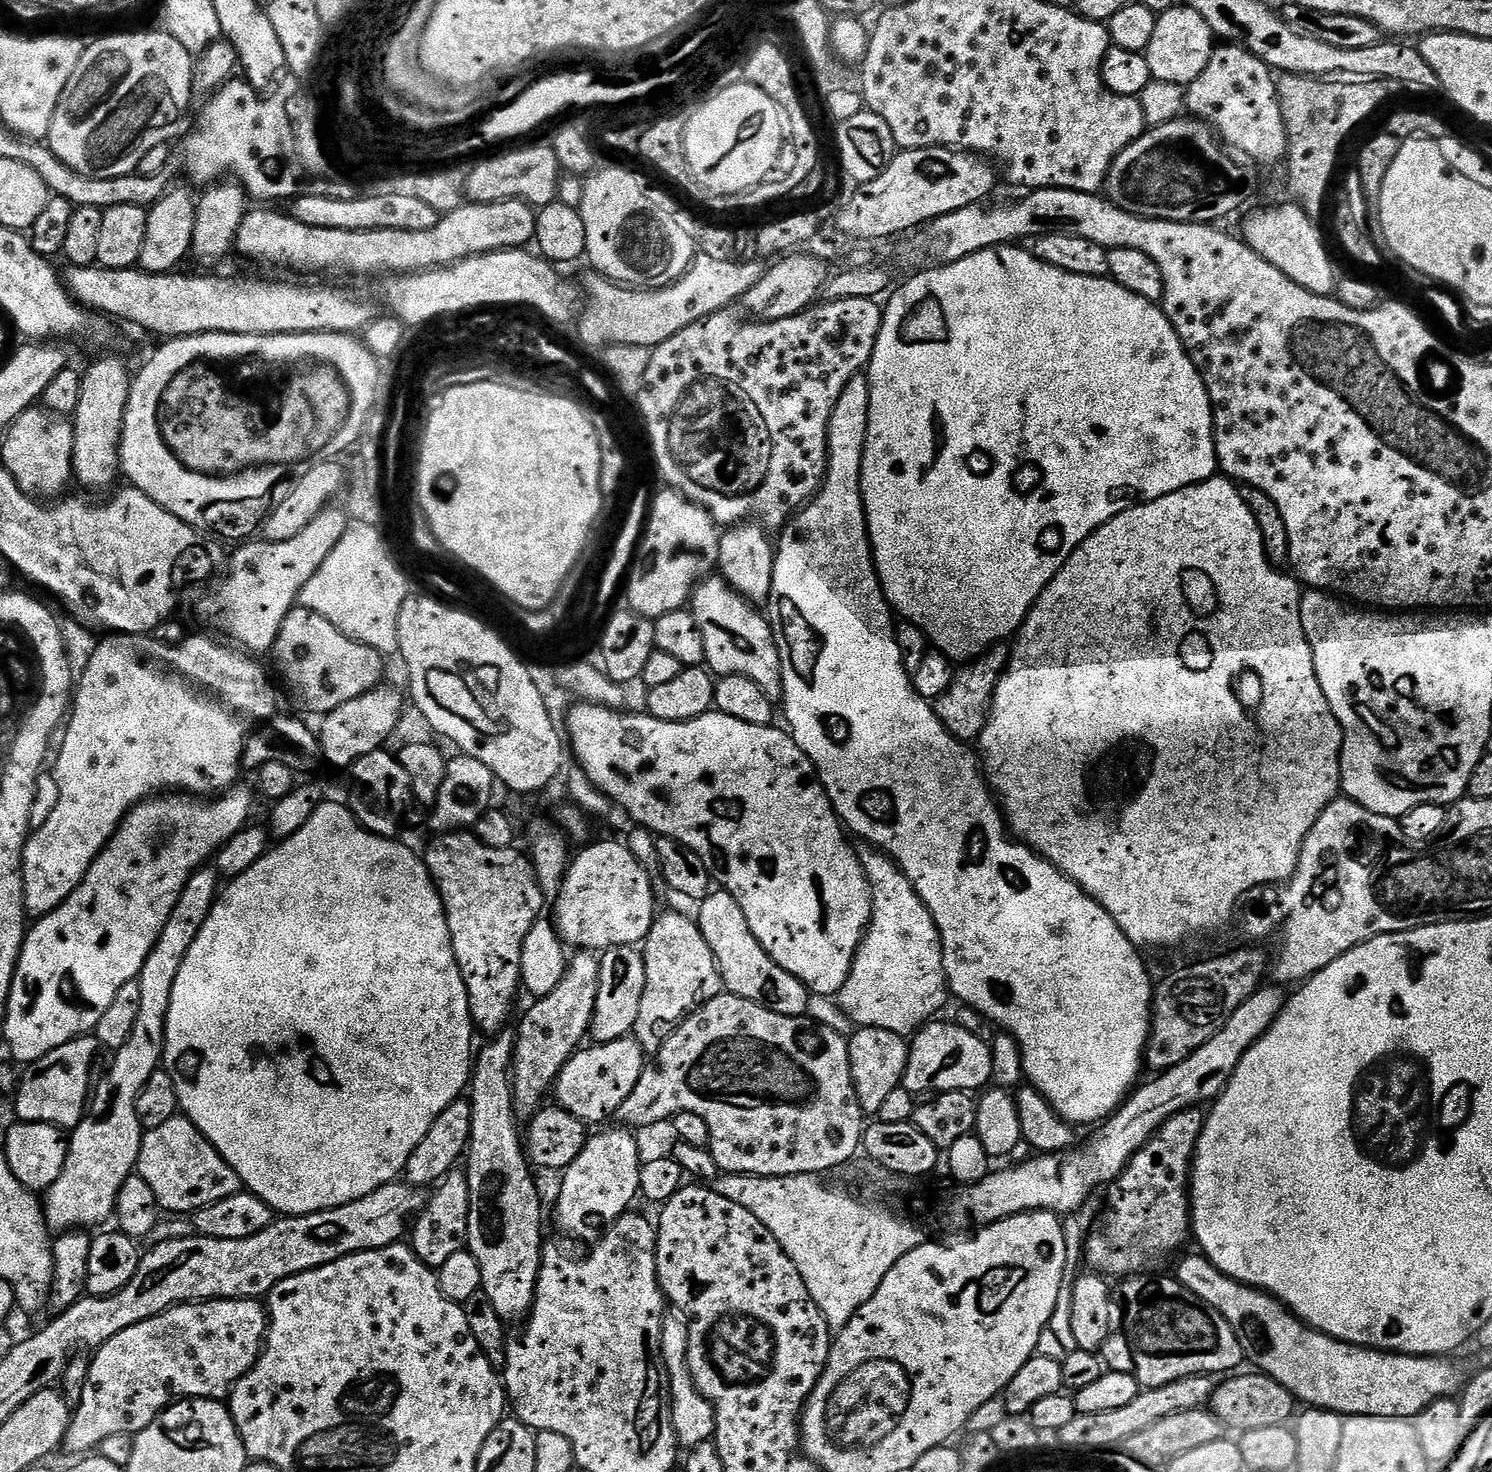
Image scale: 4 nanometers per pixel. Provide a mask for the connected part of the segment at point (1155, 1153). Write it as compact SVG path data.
M1187 1108L1171 1116L1156 1135L1136 1151L1115 1185L1107 1189L1108 1209L1100 1220L1100 1228L1094 1229L1084 1244L1084 1256L1093 1273L1103 1274L1108 1278L1131 1278L1141 1274L1159 1273L1160 1264L1166 1263L1172 1255L1175 1257L1181 1251L1179 1248L1190 1240L1190 1169L1200 1131L1204 1129L1204 1118L1205 1113L1200 1108Z

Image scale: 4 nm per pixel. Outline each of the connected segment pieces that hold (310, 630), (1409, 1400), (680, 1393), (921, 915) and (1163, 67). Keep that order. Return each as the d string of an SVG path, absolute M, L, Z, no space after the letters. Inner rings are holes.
M299 606L286 614L282 622L282 630L278 634L276 644L270 653L271 659L276 659L276 664L280 667L280 676L284 679L286 687L292 691L292 696L308 712L320 712L327 714L338 706L366 694L371 688L381 687L384 676L385 657L375 652L370 646L360 644L356 640L351 640L346 634L342 634L322 614L312 612L308 608Z
M1195 1255L1179 1257L1180 1265L1174 1271L1176 1281L1222 1314L1242 1346L1245 1361L1286 1386L1301 1405L1339 1412L1345 1418L1377 1416L1411 1421L1435 1400L1455 1397L1466 1383L1463 1370L1448 1356L1405 1356L1330 1338L1309 1328L1267 1292L1222 1274L1204 1255Z
M665 1311L662 1338L660 1339L660 1357L664 1360L666 1384L670 1389L672 1425L676 1431L677 1441L688 1450L699 1444L709 1443L716 1435L716 1415L714 1414L714 1406L696 1389L696 1383L690 1374L688 1320L681 1312Z
M867 850L859 853L860 864L864 867L864 873L868 879L868 885L872 891L872 921L868 923L868 927L864 929L864 936L860 939L860 945L856 951L856 957L852 960L852 969L846 978L846 982L842 986L842 990L838 993L838 1003L840 1008L852 1019L853 1025L862 1028L881 1028L882 1030L890 1030L901 1034L912 1034L921 1026L929 1023L933 1019L935 1012L940 1012L944 1008L944 1003L950 1000L950 989L948 987L948 979L944 973L944 947L940 941L940 931L934 922L934 918L930 914L930 910L922 902L920 895L914 890L914 886L910 882L910 878L906 878L906 874L900 867L893 862L888 856L879 850Z
M1173 6L1157 15L1146 55L1152 79L1187 86L1195 82L1202 70L1206 70L1213 51L1214 37L1210 26L1206 26L1206 18L1202 18L1198 10Z

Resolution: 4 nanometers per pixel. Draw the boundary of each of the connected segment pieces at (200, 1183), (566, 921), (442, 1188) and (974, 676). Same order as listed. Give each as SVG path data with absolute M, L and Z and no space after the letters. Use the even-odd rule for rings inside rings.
M183 1114L143 1133L136 1167L138 1175L154 1190L154 1198L158 1198L161 1209L168 1214L191 1214L202 1206L210 1206L210 1202L230 1198L242 1188L239 1174Z
M600 840L597 844L582 849L577 856L575 853L571 857L568 873L564 875L560 892L554 897L554 904L556 904L554 923L560 939L573 949L597 954L614 946L639 945L650 934L654 917L658 912L656 896L652 893L652 884L654 884L653 877L648 876L638 859L634 858L627 843L620 841L619 844L616 840Z
M453 1170L447 1172L443 1180L435 1185L433 1192L436 1193L433 1196L431 1193L427 1197L424 1208L411 1225L410 1247L424 1265L433 1270L439 1270L452 1255L465 1251L468 1246L470 1186L468 1185L467 1171Z
M993 646L983 656L965 663L964 668L955 673L946 690L936 701L934 707L942 726L951 736L956 736L965 742L979 741L982 730L988 725L988 714L992 707L992 696L996 693L996 687L1005 668L1008 667L1010 652L1007 647Z

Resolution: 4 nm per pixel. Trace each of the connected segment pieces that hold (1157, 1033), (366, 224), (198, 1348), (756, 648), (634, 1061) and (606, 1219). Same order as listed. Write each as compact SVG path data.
M1252 946L1256 948L1240 948L1237 952L1228 952L1225 956L1216 956L1213 960L1204 960L1201 964L1192 964L1189 968L1180 968L1177 972L1172 972L1164 981L1157 983L1152 997L1152 1029L1148 1035L1148 1047L1144 1049L1144 1059L1147 1067L1153 1068L1153 1073L1159 1074L1178 1066L1194 1050L1206 1046L1215 1032L1220 1030L1225 1022L1232 1017L1234 1010L1242 1006L1256 993L1260 980L1264 976L1264 971L1269 971L1270 956L1263 952L1263 947Z
M389 192L379 195L368 197L365 195L355 200L327 200L302 196L291 205L290 214L306 226L322 226L334 230L378 230L379 228L430 230L430 226L438 226L441 212L433 210L429 204L423 203L419 198L409 198L403 194Z
M259 1299L177 1304L154 1318L146 1318L146 1322L138 1322L138 1326L130 1326L130 1330L122 1330L122 1334L114 1334L114 1338L95 1349L91 1357L82 1402L68 1423L63 1451L88 1454L99 1449L106 1438L146 1430L146 1426L177 1398L227 1401L237 1382L256 1365L267 1335L268 1313Z
M713 574L701 580L692 591L690 611L698 622L698 630L702 630L704 659L709 665L724 664L723 675L750 678L762 686L766 698L783 701L784 679L780 673L776 633L769 617L767 620L756 604L736 592L722 575Z
M631 1035L605 1044L593 1043L592 1048L581 1047L566 1062L554 1085L555 1103L589 1126L612 1120L616 1112L630 1098L638 1078L644 1073L646 1055L643 1046Z
M615 1126L609 1132L589 1135L586 1146L569 1168L563 1169L564 1181L560 1184L560 1193L556 1196L556 1224L564 1232L577 1236L580 1240L595 1242L620 1216L633 1207L640 1196L640 1144L627 1127Z

